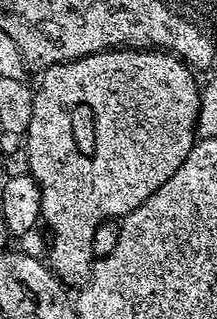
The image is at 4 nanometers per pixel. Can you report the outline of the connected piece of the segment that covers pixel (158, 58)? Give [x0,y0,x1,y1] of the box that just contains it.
[24,47,200,288]

